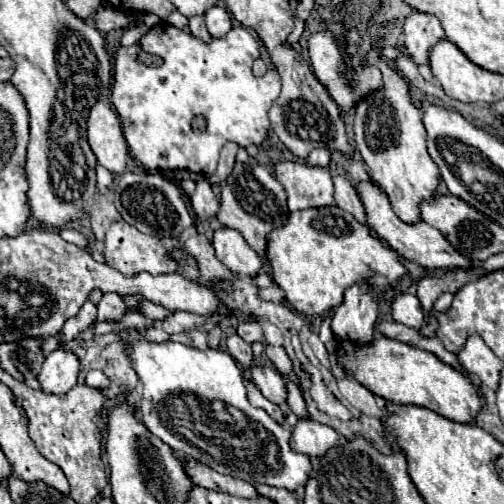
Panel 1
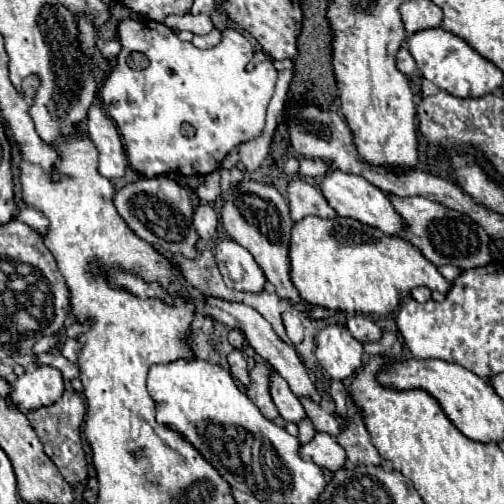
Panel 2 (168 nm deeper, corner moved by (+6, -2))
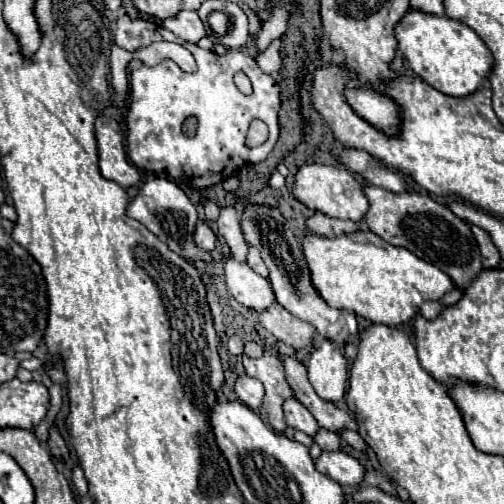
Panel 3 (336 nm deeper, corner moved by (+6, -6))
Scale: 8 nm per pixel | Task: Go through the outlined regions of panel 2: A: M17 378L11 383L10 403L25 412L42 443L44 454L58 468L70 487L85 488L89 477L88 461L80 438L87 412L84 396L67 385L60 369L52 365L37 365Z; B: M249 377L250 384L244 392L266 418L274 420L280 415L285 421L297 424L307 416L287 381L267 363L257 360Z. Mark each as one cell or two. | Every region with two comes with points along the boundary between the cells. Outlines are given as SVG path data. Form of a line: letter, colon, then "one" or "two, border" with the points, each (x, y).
A: two, border (66, 384), (63, 393), (57, 400), (25, 412)
B: two, border (273, 372), (268, 378), (268, 392), (279, 414)

